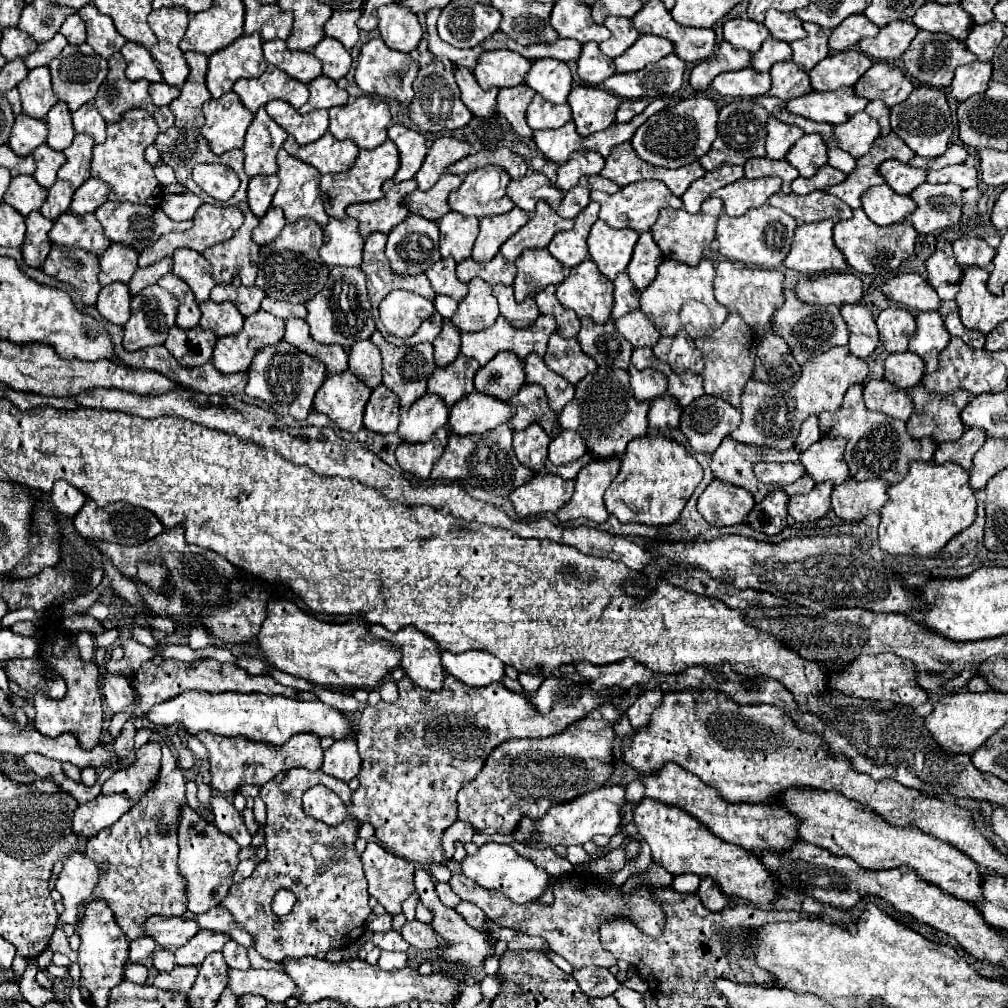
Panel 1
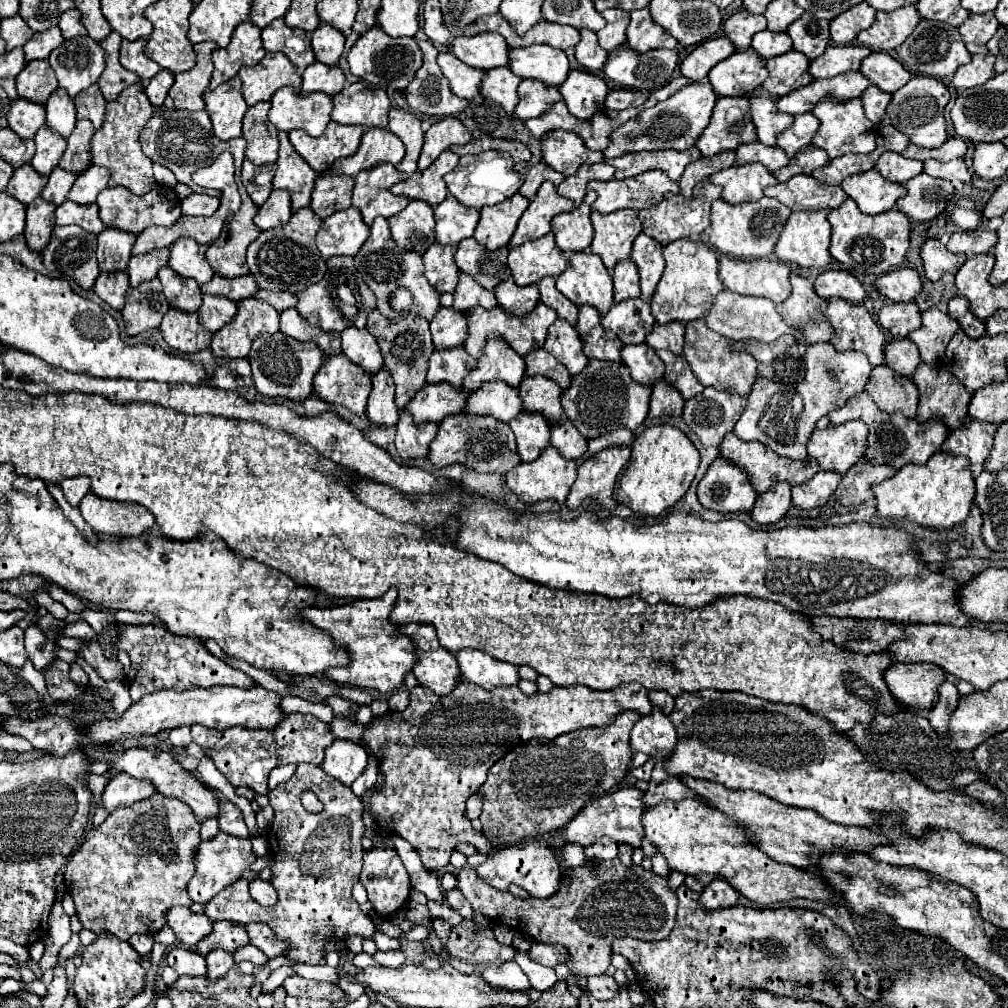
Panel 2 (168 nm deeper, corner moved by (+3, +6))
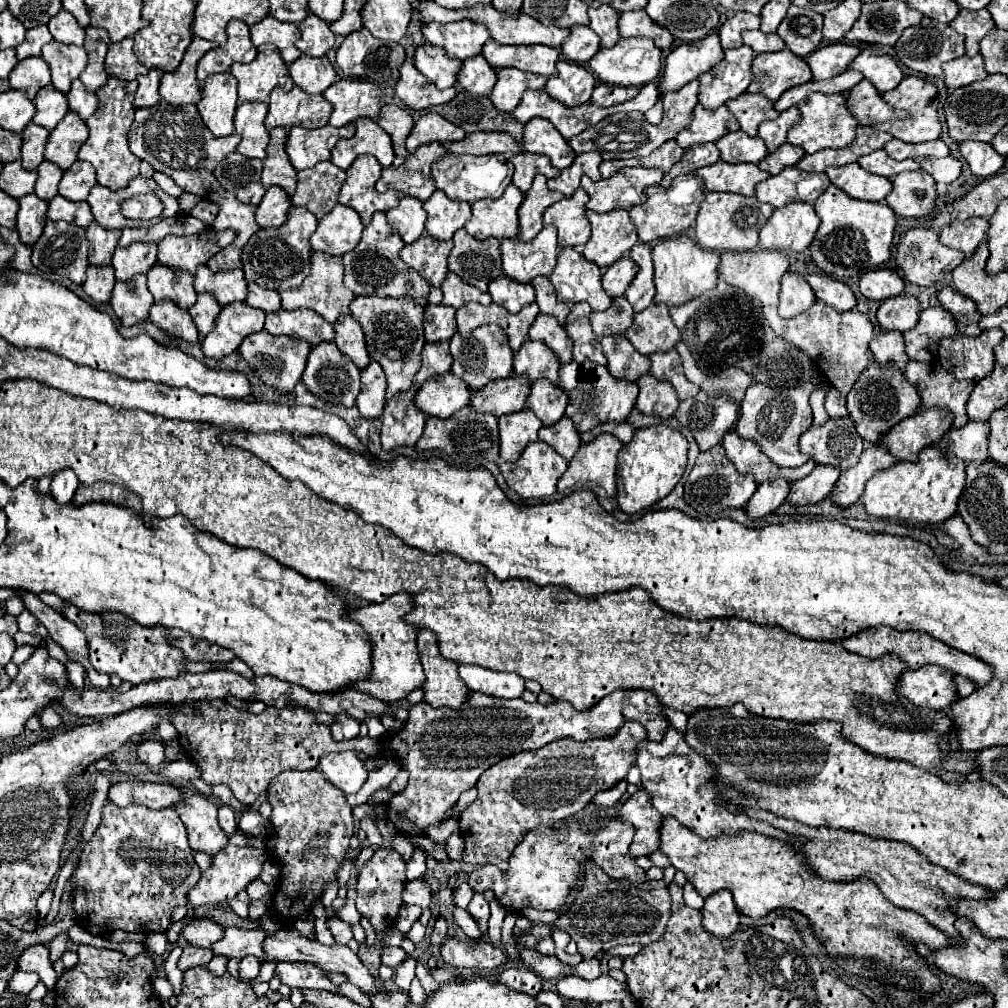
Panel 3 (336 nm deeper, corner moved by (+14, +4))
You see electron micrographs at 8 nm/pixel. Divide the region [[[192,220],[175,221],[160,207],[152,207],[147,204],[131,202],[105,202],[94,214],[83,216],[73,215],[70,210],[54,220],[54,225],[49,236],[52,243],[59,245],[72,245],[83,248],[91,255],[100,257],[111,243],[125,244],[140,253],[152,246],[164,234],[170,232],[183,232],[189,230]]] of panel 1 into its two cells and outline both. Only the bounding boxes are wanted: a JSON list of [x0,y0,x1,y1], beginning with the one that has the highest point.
[[95,202,192,253],[49,210,112,257]]

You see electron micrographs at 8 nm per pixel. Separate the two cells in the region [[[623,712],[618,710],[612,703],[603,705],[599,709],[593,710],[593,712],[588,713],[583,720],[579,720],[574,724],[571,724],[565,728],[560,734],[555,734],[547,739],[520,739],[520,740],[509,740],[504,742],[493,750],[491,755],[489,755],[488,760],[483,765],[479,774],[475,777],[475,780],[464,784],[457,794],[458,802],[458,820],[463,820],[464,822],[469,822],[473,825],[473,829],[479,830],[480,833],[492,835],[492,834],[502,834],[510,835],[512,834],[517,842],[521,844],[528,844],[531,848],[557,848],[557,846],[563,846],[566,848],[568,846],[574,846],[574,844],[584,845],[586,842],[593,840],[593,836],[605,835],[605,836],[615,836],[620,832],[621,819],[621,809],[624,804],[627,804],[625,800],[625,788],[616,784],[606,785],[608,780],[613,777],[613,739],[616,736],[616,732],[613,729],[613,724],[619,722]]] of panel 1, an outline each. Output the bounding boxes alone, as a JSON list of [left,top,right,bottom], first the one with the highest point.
[[458,703,622,835],[512,784,625,848]]

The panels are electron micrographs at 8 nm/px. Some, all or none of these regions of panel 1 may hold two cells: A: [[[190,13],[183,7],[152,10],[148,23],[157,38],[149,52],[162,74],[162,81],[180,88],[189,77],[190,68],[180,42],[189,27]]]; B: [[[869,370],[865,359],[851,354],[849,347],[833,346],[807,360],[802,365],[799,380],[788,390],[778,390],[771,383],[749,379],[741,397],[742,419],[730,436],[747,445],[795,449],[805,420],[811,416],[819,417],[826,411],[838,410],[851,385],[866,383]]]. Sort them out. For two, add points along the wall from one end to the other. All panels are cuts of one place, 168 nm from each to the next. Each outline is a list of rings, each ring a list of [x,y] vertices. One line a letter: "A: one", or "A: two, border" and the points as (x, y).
A: one
B: one

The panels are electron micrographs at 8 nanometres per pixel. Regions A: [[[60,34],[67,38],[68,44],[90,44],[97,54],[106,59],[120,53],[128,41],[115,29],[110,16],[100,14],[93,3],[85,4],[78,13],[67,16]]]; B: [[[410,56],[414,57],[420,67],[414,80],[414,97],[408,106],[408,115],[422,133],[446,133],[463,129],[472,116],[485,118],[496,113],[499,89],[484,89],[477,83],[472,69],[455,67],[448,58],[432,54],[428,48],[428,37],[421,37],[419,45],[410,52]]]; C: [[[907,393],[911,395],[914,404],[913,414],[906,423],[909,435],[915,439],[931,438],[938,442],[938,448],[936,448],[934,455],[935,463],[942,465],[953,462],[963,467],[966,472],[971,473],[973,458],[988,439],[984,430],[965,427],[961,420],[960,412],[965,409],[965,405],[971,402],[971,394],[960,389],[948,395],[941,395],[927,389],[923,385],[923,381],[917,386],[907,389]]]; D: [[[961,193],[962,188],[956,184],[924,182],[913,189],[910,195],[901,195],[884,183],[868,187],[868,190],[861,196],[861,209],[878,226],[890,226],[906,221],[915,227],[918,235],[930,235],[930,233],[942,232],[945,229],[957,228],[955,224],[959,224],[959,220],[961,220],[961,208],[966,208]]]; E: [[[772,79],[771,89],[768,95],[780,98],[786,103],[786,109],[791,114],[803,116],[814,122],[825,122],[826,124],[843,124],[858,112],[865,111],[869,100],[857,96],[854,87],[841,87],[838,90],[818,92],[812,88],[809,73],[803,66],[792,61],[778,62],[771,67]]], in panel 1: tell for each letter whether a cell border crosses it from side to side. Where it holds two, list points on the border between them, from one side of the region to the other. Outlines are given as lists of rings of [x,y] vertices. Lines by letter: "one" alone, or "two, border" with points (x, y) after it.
A: two, border (78, 13), (84, 23), (86, 42)
B: two, border (456, 67), (453, 73), (455, 83), (460, 92), (460, 99), (473, 115)
C: two, border (966, 427), (957, 439), (943, 441), (938, 444)
D: two, border (910, 195), (909, 197), (915, 206), (905, 217), (906, 220)
E: two, border (813, 91), (792, 97), (785, 102)

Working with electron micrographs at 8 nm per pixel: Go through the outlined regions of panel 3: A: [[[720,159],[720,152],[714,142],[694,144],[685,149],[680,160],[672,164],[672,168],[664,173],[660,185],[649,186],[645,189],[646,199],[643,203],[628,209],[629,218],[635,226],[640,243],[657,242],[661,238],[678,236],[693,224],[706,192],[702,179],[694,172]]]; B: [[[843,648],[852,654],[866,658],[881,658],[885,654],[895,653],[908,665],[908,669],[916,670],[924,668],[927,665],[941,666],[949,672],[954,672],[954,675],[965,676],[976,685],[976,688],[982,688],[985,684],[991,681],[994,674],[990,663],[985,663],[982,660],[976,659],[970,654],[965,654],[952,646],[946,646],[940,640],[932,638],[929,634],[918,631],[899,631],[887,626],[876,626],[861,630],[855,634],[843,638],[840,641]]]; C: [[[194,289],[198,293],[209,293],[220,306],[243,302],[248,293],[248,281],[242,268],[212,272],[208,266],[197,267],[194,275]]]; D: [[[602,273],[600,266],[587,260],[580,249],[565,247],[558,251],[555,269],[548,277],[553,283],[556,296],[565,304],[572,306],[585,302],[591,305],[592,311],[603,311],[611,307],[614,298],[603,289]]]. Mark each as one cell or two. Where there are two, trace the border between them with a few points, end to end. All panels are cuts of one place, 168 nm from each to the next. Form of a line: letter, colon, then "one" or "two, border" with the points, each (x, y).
A: two, border (693, 173), (679, 174), (668, 186), (660, 185)
B: one
C: one
D: one

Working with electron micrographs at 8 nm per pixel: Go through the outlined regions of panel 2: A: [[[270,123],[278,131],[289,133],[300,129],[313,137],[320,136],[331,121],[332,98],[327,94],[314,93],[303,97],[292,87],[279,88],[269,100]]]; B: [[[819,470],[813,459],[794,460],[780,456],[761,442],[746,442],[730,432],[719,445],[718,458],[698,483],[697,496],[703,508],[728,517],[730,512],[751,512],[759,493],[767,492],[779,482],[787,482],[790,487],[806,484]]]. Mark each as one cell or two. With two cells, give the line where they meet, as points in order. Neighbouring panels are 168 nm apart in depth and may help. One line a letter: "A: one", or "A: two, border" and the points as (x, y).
A: one
B: two, border (719, 456), (739, 467), (747, 476), (749, 483), (759, 492)

